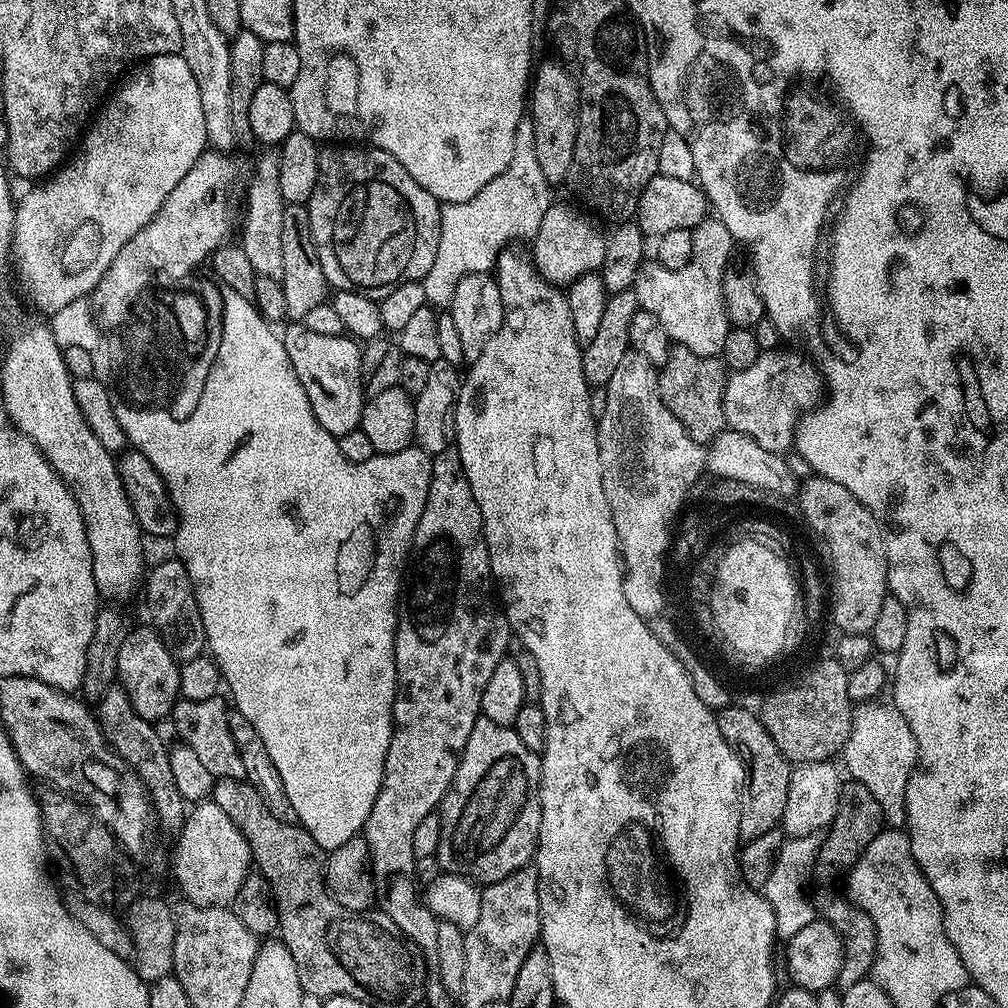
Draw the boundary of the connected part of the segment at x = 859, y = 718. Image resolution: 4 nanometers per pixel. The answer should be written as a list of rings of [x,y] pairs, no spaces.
[[[877,698],[875,700],[870,700],[864,703],[861,703],[859,707],[853,711],[852,714],[852,729],[850,730],[850,738],[847,742],[844,743],[844,751],[842,753],[842,759],[844,759],[843,767],[846,769],[848,767],[848,772],[853,781],[857,784],[861,784],[862,786],[866,786],[866,790],[870,790],[870,794],[874,794],[874,799],[878,801],[878,806],[882,806],[882,810],[884,811],[884,823],[889,828],[899,828],[903,829],[906,824],[906,810],[904,807],[906,806],[906,788],[908,783],[910,782],[910,778],[912,777],[912,773],[915,772],[916,766],[918,763],[918,757],[916,754],[916,739],[914,738],[914,734],[910,730],[910,722],[906,722],[906,718],[902,718],[902,714],[897,710],[896,705],[889,702],[884,698]]]

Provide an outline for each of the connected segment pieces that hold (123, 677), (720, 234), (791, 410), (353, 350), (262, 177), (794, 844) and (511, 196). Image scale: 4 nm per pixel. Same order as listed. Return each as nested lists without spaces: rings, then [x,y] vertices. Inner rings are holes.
[[[151,626],[145,628],[137,632],[135,629],[128,640],[122,642],[122,650],[118,650],[116,662],[116,680],[142,718],[153,722],[167,721],[176,701],[181,699],[180,664],[170,654],[164,637]]]
[[[706,218],[697,224],[692,229],[692,237],[694,254],[682,270],[666,270],[660,265],[659,268],[648,268],[648,272],[636,271],[636,303],[662,322],[673,345],[694,350],[699,356],[719,357],[726,346],[730,327],[726,302],[722,298],[722,278],[733,259],[734,241],[730,230],[715,218]]]
[[[796,350],[784,351],[761,352],[754,366],[732,372],[724,387],[725,425],[748,435],[763,449],[779,454],[793,447],[802,413],[817,407],[826,392],[824,378],[811,359]]]
[[[303,322],[289,325],[282,332],[286,354],[294,366],[294,374],[298,374],[298,382],[302,382],[302,390],[306,390],[306,398],[310,398],[314,418],[318,418],[331,436],[339,438],[342,434],[350,434],[350,430],[361,427],[366,403],[360,373],[361,345],[347,334],[317,334],[315,330],[306,330]]]
[[[264,150],[257,158],[256,169],[252,172],[252,180],[250,176],[247,181],[246,199],[242,204],[244,233],[238,237],[238,243],[246,250],[246,258],[250,258],[250,266],[254,268],[256,275],[278,281],[282,278],[282,210],[285,206],[282,189],[278,187],[279,157],[279,151]]]
[[[819,835],[788,836],[782,850],[778,850],[778,862],[774,862],[774,871],[770,873],[770,878],[766,878],[762,889],[770,908],[774,910],[777,941],[786,942],[794,938],[794,934],[800,933],[804,927],[810,926],[812,920],[817,919],[816,905],[810,895],[810,881],[820,853],[820,841]]]
[[[521,119],[514,138],[514,158],[504,173],[491,180],[474,198],[457,204],[445,204],[440,210],[440,237],[434,266],[423,278],[426,301],[432,306],[448,306],[458,282],[466,274],[491,273],[498,254],[513,242],[531,241],[546,210],[554,203],[553,185],[549,184],[542,166],[538,166],[538,150],[534,150],[534,126],[531,119]]]

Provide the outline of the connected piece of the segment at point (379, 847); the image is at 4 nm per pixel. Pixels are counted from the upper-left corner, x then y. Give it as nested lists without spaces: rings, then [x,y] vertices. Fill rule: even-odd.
[[[453,446],[432,456],[430,490],[426,498],[426,506],[422,510],[422,518],[418,522],[416,533],[412,539],[410,559],[406,564],[406,595],[403,597],[402,607],[399,609],[396,622],[396,679],[399,688],[396,693],[396,701],[392,707],[390,750],[386,754],[384,777],[382,778],[382,786],[378,790],[378,798],[374,802],[374,810],[370,810],[370,818],[364,823],[364,831],[362,833],[365,842],[368,843],[368,850],[372,857],[372,880],[376,883],[379,907],[392,919],[394,926],[398,926],[398,930],[402,930],[404,937],[424,954],[435,953],[438,946],[438,926],[440,921],[437,920],[435,914],[430,910],[430,906],[424,901],[422,880],[420,884],[419,878],[416,877],[418,861],[414,854],[414,830],[418,830],[418,822],[422,822],[422,818],[426,818],[426,814],[439,809],[440,801],[447,794],[454,774],[458,770],[460,756],[464,753],[464,747],[470,738],[470,730],[474,730],[474,722],[479,720],[482,715],[480,711],[482,690],[486,686],[486,682],[490,682],[490,674],[494,674],[494,666],[498,666],[498,662],[505,659],[509,643],[510,629],[508,627],[508,618],[504,615],[501,605],[494,599],[494,581],[486,538],[484,537],[482,514],[478,510],[478,502],[474,502],[474,494],[470,490],[470,482],[466,482],[466,474],[462,470],[462,462],[460,461],[458,450]]]

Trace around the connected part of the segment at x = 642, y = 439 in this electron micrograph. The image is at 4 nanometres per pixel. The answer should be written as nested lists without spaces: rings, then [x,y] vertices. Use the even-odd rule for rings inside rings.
[[[631,350],[624,355],[606,385],[606,402],[598,412],[596,433],[598,462],[602,466],[602,490],[606,490],[606,502],[610,502],[610,514],[614,518],[620,559],[624,565],[626,602],[630,602],[630,610],[634,610],[634,614],[643,617],[660,608],[657,585],[660,583],[660,558],[667,540],[667,525],[677,523],[684,499],[689,499],[690,493],[705,475],[706,448],[690,438],[682,422],[678,422],[678,418],[670,414],[666,402],[662,402],[657,365],[652,364],[650,358]]]

